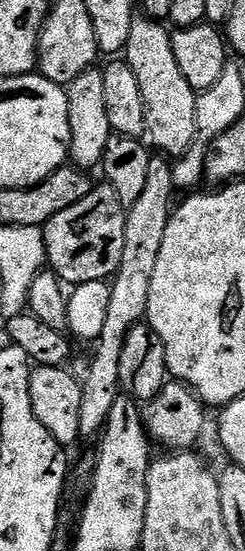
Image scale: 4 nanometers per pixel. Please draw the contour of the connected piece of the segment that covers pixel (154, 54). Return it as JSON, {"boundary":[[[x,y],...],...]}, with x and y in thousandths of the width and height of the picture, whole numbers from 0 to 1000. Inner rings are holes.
{"boundary":[[[547,33],[502,94],[502,113],[535,125],[535,132],[551,132],[567,145],[567,169],[584,169],[588,250],[604,265],[673,285],[755,281],[804,250],[796,198],[808,167],[788,165],[780,154],[763,154],[763,140],[747,140],[731,116],[714,113],[694,51],[669,40],[633,34]]]}

